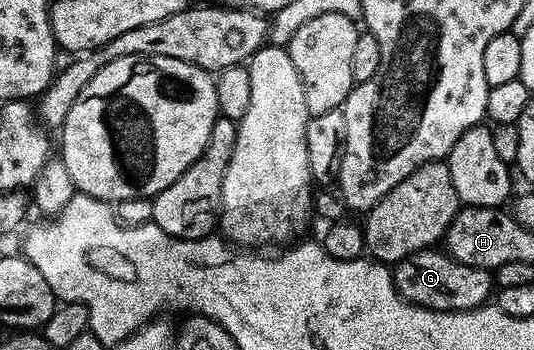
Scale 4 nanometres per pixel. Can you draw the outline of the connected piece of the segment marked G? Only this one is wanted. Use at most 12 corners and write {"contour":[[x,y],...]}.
{"contour":[[443,250],[393,266],[399,295],[435,312],[471,312],[493,296],[488,269]]}

